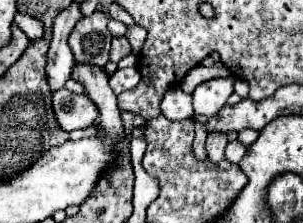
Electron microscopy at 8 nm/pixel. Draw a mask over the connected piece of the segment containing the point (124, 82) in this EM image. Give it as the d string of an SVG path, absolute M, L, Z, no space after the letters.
M131 67L131 69L117 69L109 79L111 79L113 93L119 95L123 91L129 91L129 89L137 87L139 81L141 81L141 75L139 75L139 69Z

